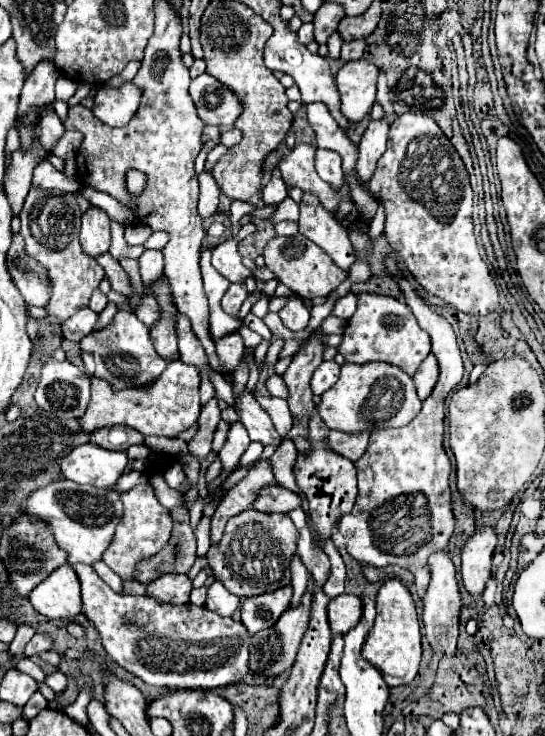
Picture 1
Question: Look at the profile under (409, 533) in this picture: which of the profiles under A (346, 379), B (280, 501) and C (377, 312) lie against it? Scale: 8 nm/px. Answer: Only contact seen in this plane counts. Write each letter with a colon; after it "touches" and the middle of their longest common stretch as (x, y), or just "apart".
A: touches (400, 426)
B: apart
C: touches (418, 323)

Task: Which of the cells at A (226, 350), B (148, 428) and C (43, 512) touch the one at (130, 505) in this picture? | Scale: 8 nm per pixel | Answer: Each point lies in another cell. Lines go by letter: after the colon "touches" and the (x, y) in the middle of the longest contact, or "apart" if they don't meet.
A: apart
B: apart
C: touches (122, 515)

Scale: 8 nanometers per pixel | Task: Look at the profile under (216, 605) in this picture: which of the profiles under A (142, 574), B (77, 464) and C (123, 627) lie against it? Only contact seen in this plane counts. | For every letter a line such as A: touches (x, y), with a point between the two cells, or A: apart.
A: apart
B: apart
C: touches (216, 612)

